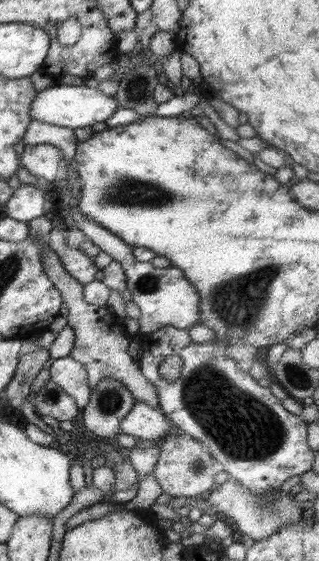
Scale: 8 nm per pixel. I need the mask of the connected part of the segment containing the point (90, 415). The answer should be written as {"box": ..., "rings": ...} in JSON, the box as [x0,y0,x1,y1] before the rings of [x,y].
{"box":[81,378,134,438],"rings":[[[102,378],[89,401],[81,409],[83,425],[96,437],[112,438],[120,431],[120,421],[132,409],[134,397],[114,378]]]}

